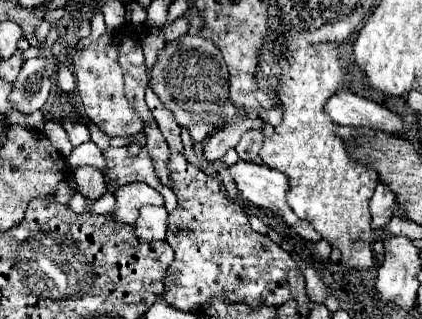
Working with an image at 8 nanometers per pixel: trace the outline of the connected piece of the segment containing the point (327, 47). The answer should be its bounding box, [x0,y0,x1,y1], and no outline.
[259,29,379,269]

